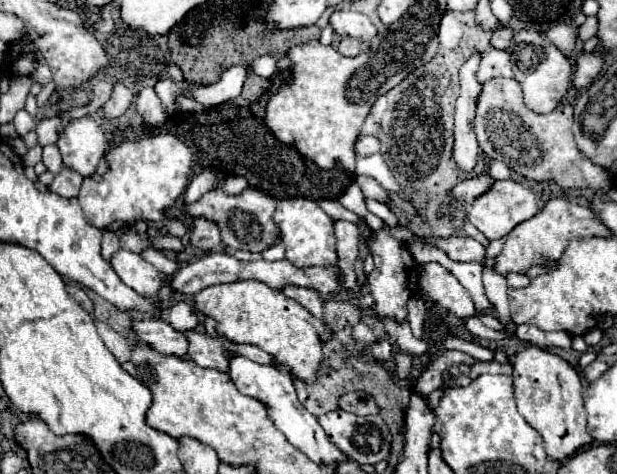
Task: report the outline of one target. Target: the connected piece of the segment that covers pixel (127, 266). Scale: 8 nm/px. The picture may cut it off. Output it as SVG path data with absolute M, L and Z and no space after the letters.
M118 250L112 254L110 264L116 270L116 274L122 278L122 282L134 288L138 294L158 296L158 290L162 288L160 272L152 264L142 260L140 254Z

